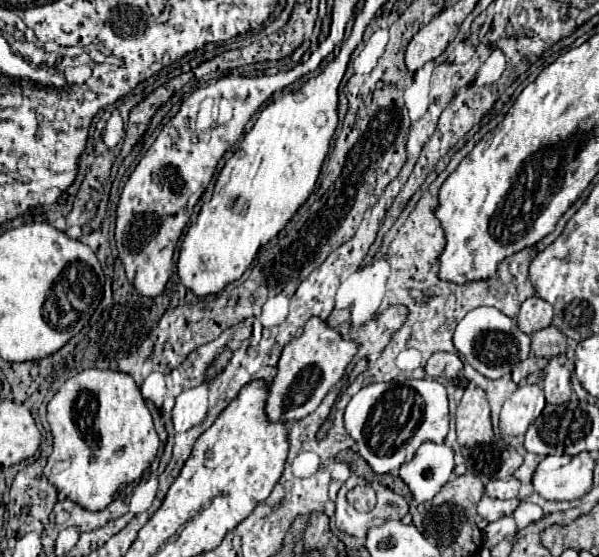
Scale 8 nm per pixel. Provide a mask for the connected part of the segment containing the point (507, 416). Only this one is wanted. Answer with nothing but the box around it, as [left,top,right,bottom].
[499,385,545,435]

